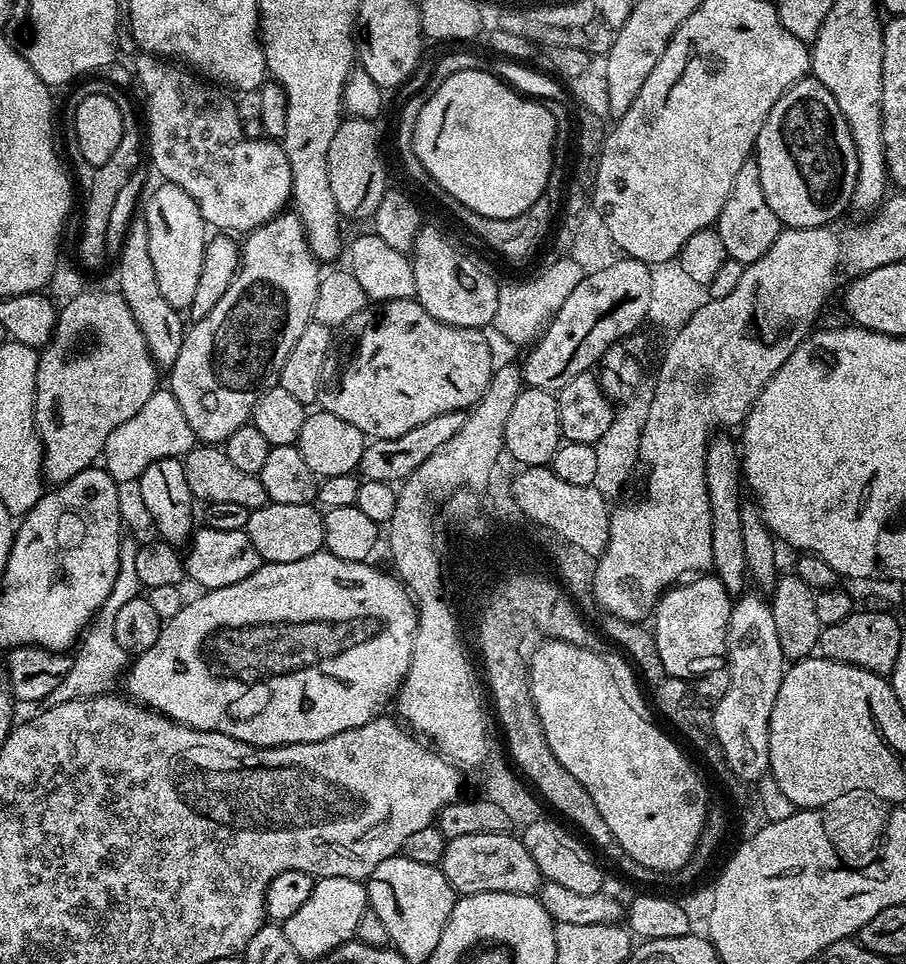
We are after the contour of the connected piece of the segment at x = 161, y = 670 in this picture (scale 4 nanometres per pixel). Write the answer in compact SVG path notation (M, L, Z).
M321 550L310 554L310 558L298 558L298 562L285 564L261 563L250 578L242 578L242 582L234 582L234 586L214 588L201 591L201 596L189 599L174 614L174 618L163 621L158 642L150 646L141 656L131 661L126 672L128 680L127 695L137 704L143 704L154 712L161 712L171 720L177 720L198 730L226 734L230 738L238 738L257 748L277 748L283 744L305 744L306 742L322 742L334 734L342 734L342 730L354 730L366 722L376 719L385 711L384 708L393 703L400 691L406 670L410 666L410 654L414 646L416 633L416 606L408 589L400 583L391 571L383 572L375 568L372 562L359 560L350 562Z

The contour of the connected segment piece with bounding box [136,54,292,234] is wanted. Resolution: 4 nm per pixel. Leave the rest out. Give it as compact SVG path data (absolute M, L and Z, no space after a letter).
M151 54L137 55L136 60L136 80L140 83L140 88L144 91L144 100L148 103L148 120L146 116L146 152L152 155L152 164L158 171L164 175L163 179L167 183L178 186L182 190L186 190L186 194L190 194L190 198L194 198L194 202L198 206L198 210L202 214L205 225L212 224L224 234L247 234L254 231L259 224L264 224L268 220L272 220L275 216L279 216L281 212L289 207L292 199L292 182L290 162L284 153L284 147L280 142L272 138L261 138L259 140L251 140L244 136L244 126L236 109L235 103L231 99L227 100L223 96L225 93L219 87L213 86L211 83L205 82L199 75L193 74L187 67L181 66L176 62L169 62L167 59Z

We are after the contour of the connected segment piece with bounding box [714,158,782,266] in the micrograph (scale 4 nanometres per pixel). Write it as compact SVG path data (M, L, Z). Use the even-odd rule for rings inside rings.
M755 159L742 162L742 170L738 170L734 186L730 186L730 198L726 198L726 206L722 206L714 227L722 238L722 246L726 246L728 258L746 266L762 258L762 254L774 246L774 238L778 238L782 225L774 210L766 206L766 194L762 194L762 178L758 178Z

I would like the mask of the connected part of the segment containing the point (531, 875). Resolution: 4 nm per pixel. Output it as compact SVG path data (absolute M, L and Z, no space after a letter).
M483 832L482 834L462 834L462 838L448 840L439 867L446 874L446 882L460 896L473 896L487 892L536 896L540 891L542 877L538 862L526 850L519 835L507 832Z

